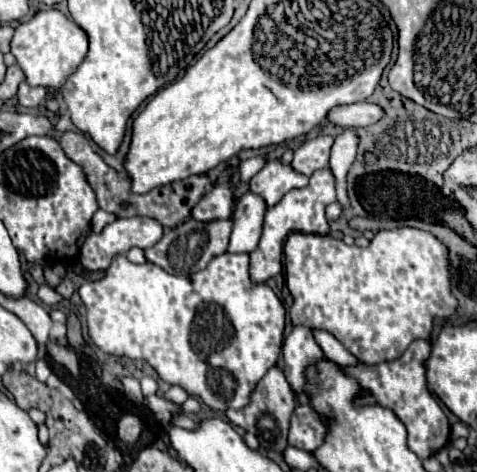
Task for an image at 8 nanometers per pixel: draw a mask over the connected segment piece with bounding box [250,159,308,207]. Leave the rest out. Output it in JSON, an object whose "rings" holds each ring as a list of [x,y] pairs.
{"rings":[[[270,159],[250,181],[250,191],[264,197],[266,205],[276,205],[288,191],[306,187],[308,177],[284,165],[280,159]]]}

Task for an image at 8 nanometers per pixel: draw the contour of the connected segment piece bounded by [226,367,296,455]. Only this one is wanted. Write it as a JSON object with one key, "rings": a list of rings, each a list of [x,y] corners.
{"rings":[[[274,367],[270,369],[270,373],[266,373],[266,377],[262,377],[262,381],[258,383],[256,391],[252,393],[252,401],[250,405],[242,407],[240,411],[236,409],[228,409],[226,417],[230,423],[254,433],[260,441],[260,447],[264,453],[274,455],[274,453],[282,453],[288,447],[286,435],[288,435],[288,425],[290,425],[290,417],[294,411],[296,403],[294,403],[294,391],[290,387],[290,383],[286,381],[286,375]]]}

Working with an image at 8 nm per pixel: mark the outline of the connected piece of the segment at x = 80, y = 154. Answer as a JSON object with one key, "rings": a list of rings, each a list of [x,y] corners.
{"rings":[[[64,131],[58,143],[62,145],[66,157],[82,167],[88,185],[96,193],[96,201],[98,201],[100,209],[104,209],[106,213],[112,213],[116,217],[142,215],[142,217],[156,219],[158,223],[162,223],[166,227],[176,227],[178,223],[186,221],[190,217],[192,207],[200,201],[200,197],[206,193],[206,187],[208,187],[206,175],[194,175],[194,177],[188,177],[188,179],[180,179],[180,181],[174,181],[174,183],[166,183],[166,185],[154,187],[152,191],[148,191],[144,195],[138,195],[138,193],[132,193],[132,189],[130,189],[130,185],[132,185],[130,177],[126,177],[126,175],[118,173],[116,169],[108,167],[104,163],[104,159],[90,147],[88,139],[82,133]]]}

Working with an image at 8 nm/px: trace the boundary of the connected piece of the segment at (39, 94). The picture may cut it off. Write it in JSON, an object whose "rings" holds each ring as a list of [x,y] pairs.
{"rings":[[[26,81],[18,87],[18,103],[22,107],[38,107],[46,99],[46,89],[42,87],[30,87]]]}

